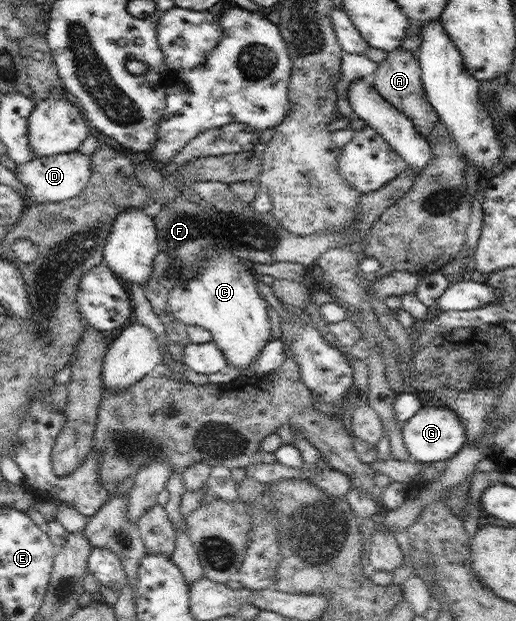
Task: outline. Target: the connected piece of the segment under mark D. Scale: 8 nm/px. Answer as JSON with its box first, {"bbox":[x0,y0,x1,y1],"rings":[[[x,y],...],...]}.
{"bbox":[16,150,91,203],"rings":[[[75,150],[67,153],[34,157],[26,164],[16,166],[16,178],[24,185],[28,202],[57,203],[72,198],[86,188],[91,177],[91,157]]]}

